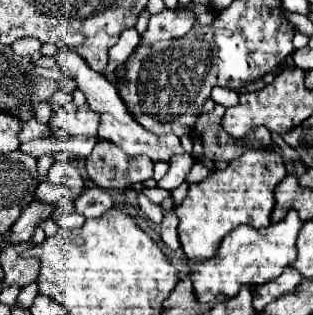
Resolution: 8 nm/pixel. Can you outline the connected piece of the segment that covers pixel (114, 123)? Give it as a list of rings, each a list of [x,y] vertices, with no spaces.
[[[58,50],[58,64],[68,68],[72,74],[74,74],[74,80],[76,80],[76,86],[78,90],[84,92],[86,96],[86,102],[92,110],[100,112],[100,128],[98,128],[98,134],[100,138],[108,138],[112,140],[114,144],[118,144],[126,154],[130,156],[136,156],[136,154],[146,154],[150,156],[154,162],[168,162],[174,154],[184,154],[184,148],[180,144],[180,138],[176,134],[168,133],[162,136],[157,136],[148,132],[146,128],[142,128],[140,122],[136,122],[136,118],[128,112],[128,106],[126,102],[120,98],[118,94],[118,88],[104,76],[104,74],[98,74],[94,72],[86,60],[82,56],[78,56],[76,52],[72,50]]]

